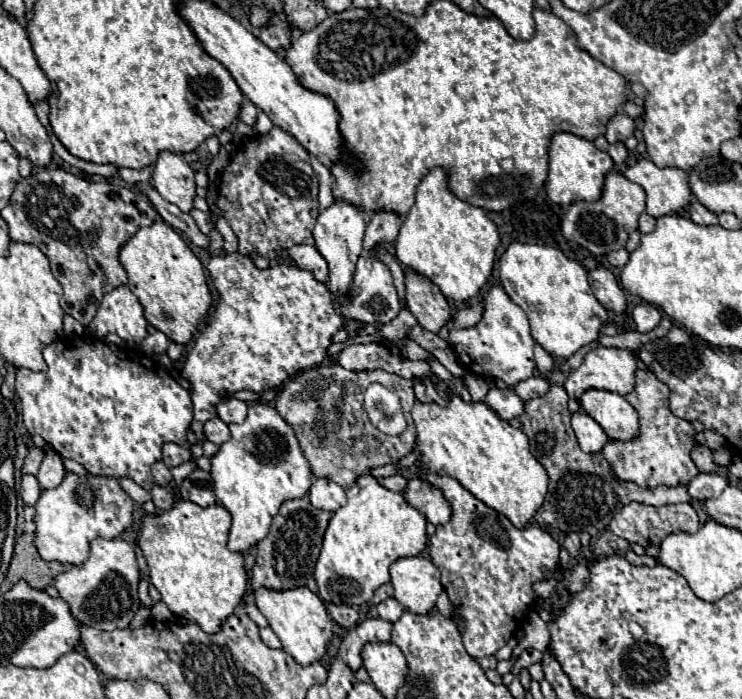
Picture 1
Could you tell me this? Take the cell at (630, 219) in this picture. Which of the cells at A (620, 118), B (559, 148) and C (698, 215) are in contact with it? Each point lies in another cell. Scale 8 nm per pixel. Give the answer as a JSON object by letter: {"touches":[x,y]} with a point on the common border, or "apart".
{"A":"apart","B":{"touches":[600,195]},"C":"apart"}

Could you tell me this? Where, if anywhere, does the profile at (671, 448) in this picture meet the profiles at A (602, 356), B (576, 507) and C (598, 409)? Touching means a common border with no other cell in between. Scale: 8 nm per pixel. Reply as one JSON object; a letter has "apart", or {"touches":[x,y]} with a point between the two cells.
{"A":{"touches":[634,383]},"B":{"touches":[635,482]},"C":{"touches":[638,423]}}

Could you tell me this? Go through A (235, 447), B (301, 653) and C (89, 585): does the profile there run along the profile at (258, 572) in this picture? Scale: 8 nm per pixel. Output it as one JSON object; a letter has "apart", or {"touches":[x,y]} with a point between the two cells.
{"A":{"touches":[276,514]},"B":{"touches":[278,589]},"C":"apart"}

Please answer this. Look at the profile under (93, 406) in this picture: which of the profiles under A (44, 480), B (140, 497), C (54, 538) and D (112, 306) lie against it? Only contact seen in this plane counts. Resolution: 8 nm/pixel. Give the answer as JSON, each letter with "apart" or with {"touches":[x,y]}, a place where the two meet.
{"A":{"touches":[55,450]},"B":{"touches":[135,482]},"C":{"touches":[104,475]},"D":{"touches":[97,337]}}

